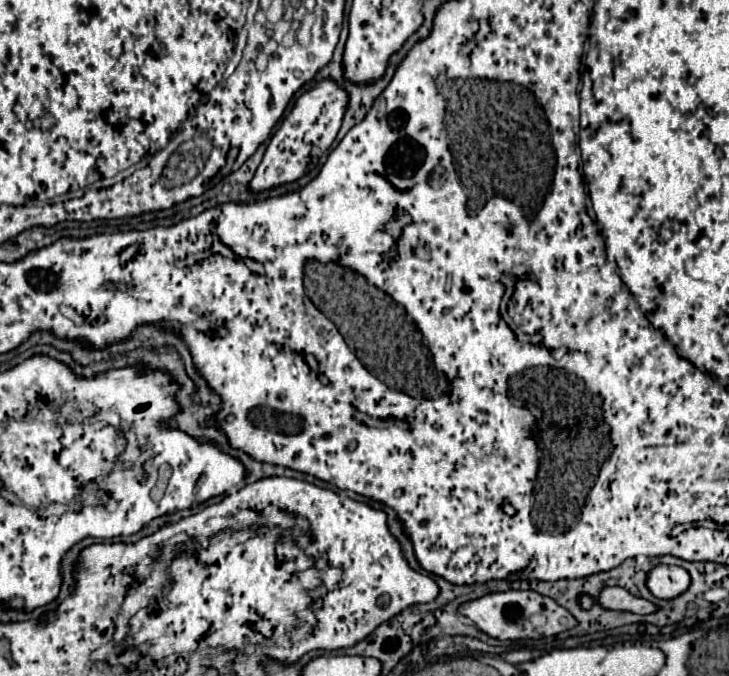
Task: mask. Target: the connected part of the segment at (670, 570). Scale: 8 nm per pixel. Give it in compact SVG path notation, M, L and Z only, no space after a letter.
M659 564L647 572L647 588L655 598L671 600L687 590L691 578L685 568L679 566L665 566Z

